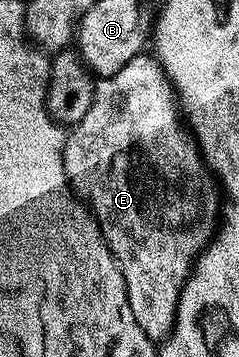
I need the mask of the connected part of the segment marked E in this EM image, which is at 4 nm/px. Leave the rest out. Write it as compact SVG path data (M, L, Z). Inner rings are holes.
M144 53L133 57L133 61L129 61L129 65L125 65L125 69L113 73L113 77L99 79L96 82L89 110L85 112L85 117L81 117L81 121L77 121L75 126L70 128L65 149L61 152L61 162L62 173L72 192L86 204L95 220L99 222L103 240L107 242L107 248L110 249L111 256L115 258L118 274L120 276L123 274L121 287L125 292L125 301L130 305L137 325L153 341L166 339L171 334L171 328L175 325L175 306L179 304L179 295L183 291L183 284L186 283L187 276L191 274L191 269L200 252L211 242L217 230L217 220L221 215L221 191L210 167L203 160L199 143L181 118L181 108L177 102L177 96L167 79L167 74L154 54Z

